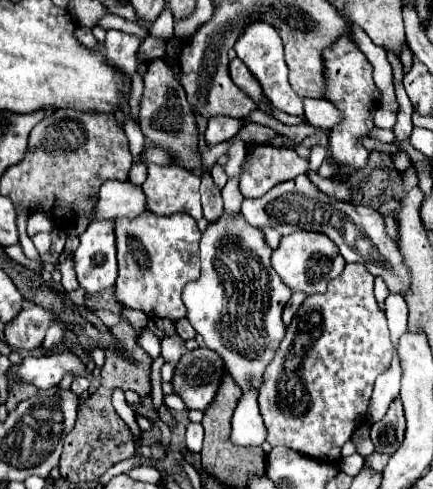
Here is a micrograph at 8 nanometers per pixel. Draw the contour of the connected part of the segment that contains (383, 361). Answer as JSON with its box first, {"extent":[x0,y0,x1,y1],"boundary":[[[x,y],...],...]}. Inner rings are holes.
{"extent":[259,263,393,463],"boundary":[[[347,263],[345,271],[329,281],[325,293],[309,295],[289,323],[273,361],[263,373],[259,387],[259,409],[269,431],[267,441],[305,453],[317,461],[339,463],[341,447],[351,439],[355,429],[369,417],[369,403],[375,379],[385,373],[393,361],[393,343],[383,309],[373,295],[373,275],[363,263]]]}

